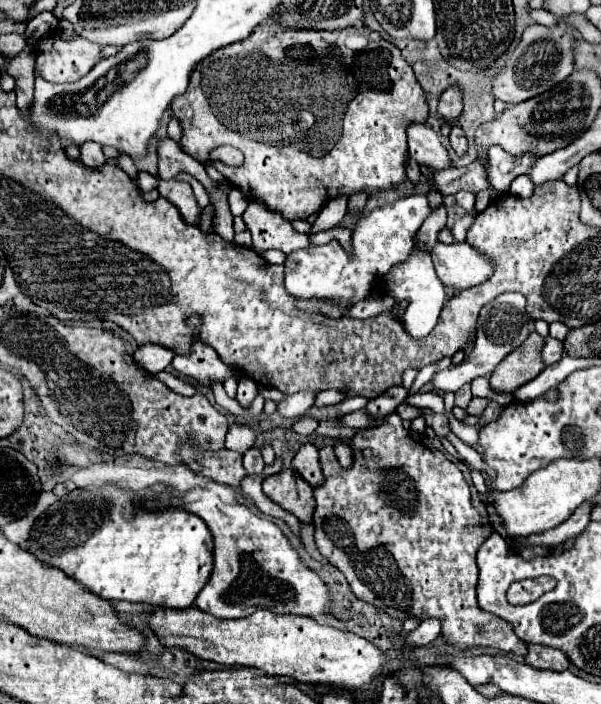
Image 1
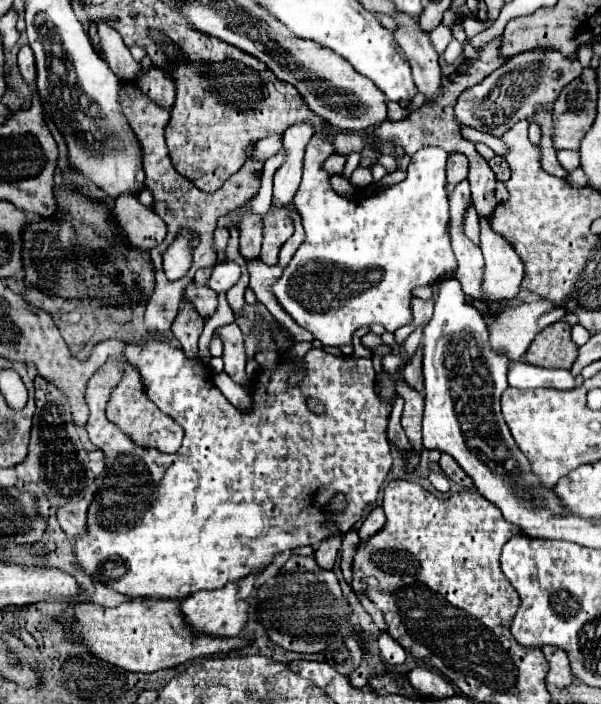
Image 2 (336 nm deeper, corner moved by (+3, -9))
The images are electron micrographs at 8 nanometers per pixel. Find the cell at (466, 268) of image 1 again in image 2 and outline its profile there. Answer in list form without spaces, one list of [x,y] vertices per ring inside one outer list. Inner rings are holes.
[[[480,217],[480,229],[480,249],[486,259],[482,289],[492,301],[514,299],[524,279],[524,265],[512,245],[492,231],[488,217]]]

